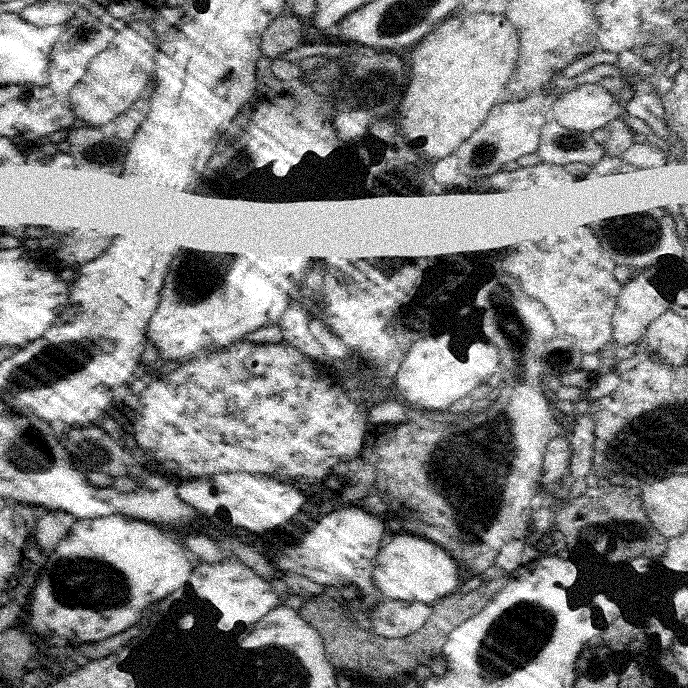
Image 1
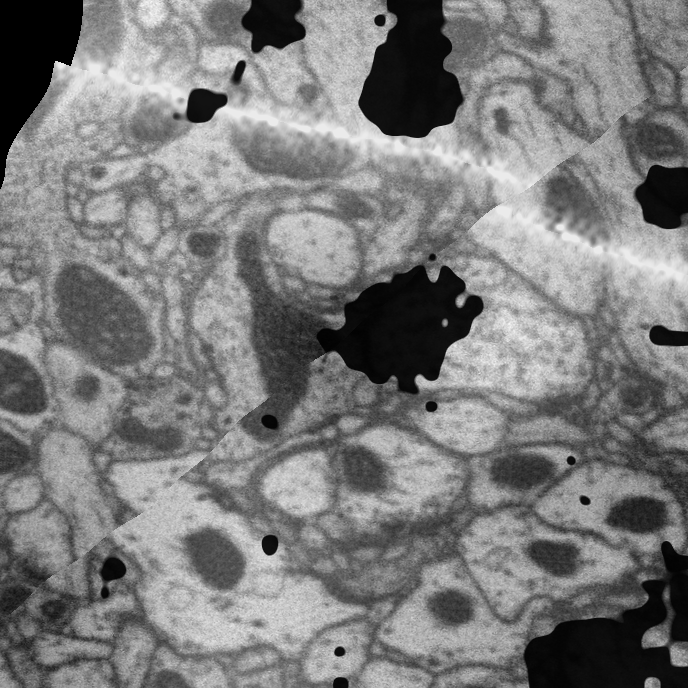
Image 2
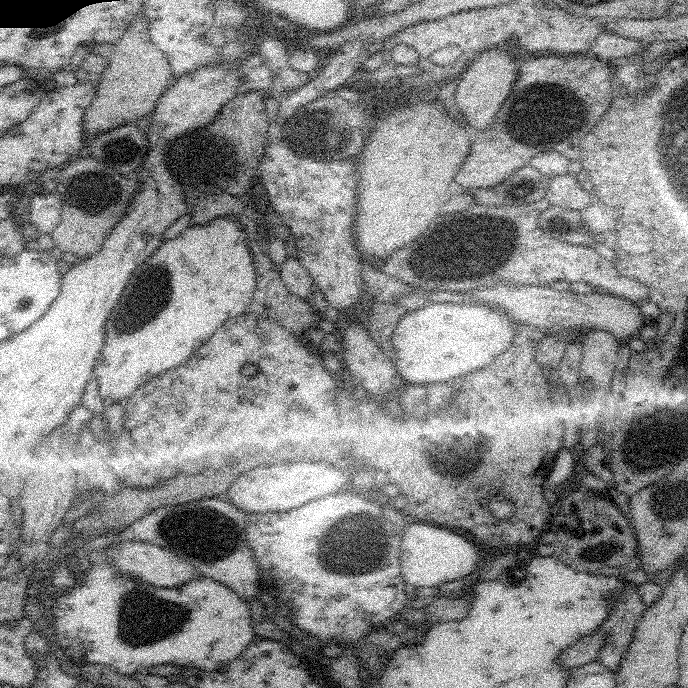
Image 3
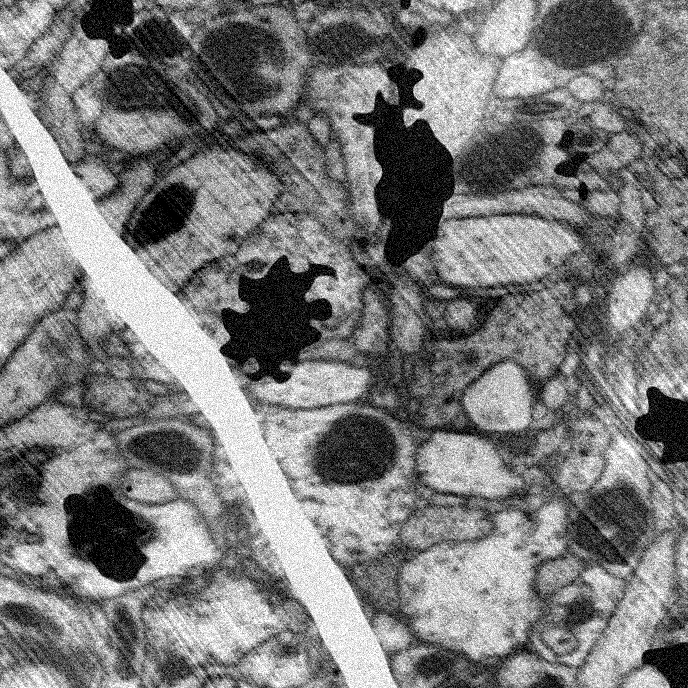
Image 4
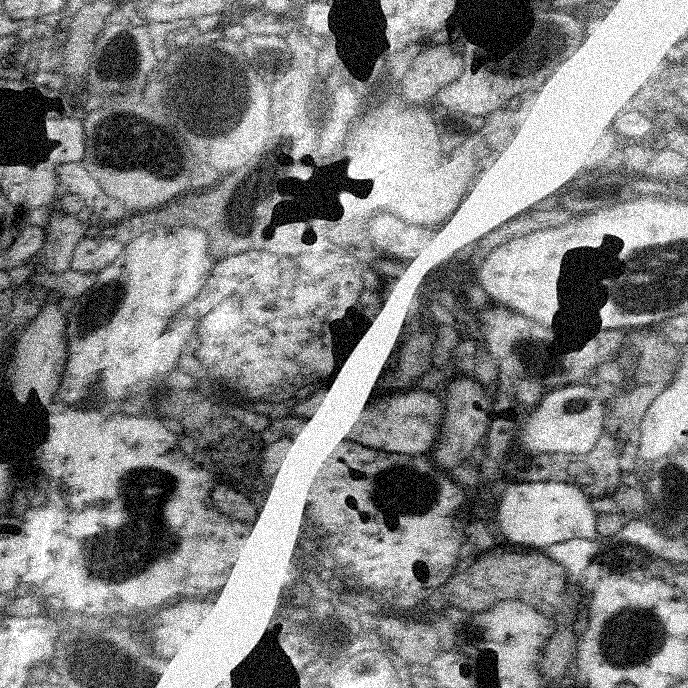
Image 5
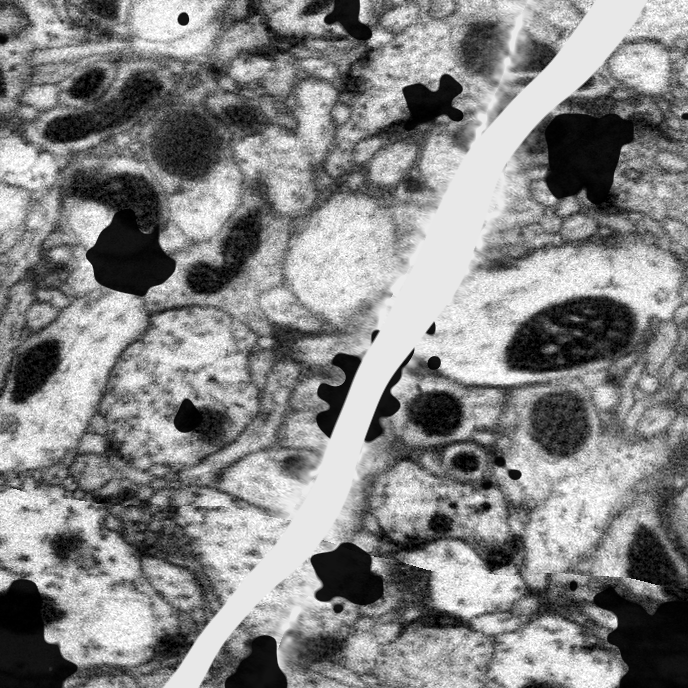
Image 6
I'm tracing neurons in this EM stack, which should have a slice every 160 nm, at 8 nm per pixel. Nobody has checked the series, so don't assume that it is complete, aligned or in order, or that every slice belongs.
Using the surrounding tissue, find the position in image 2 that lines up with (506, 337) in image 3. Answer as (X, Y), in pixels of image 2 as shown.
(239, 233)

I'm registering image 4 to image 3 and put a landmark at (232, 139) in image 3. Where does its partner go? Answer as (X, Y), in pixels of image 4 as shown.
(267, 42)

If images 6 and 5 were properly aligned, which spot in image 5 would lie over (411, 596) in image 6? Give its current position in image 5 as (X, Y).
(488, 532)

